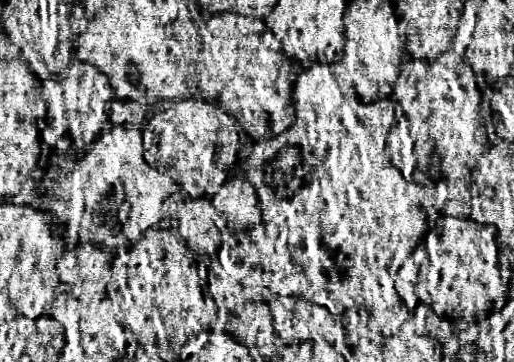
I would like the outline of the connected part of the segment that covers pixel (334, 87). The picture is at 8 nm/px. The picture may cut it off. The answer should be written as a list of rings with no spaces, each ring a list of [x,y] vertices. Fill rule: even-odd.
[[[311,64],[292,85],[295,122],[283,136],[257,142],[245,162],[245,176],[261,208],[261,220],[249,230],[251,242],[259,252],[263,270],[263,286],[269,296],[293,296],[309,304],[323,306],[331,314],[341,314],[357,308],[361,320],[381,336],[395,336],[407,316],[407,306],[395,292],[393,280],[403,262],[411,256],[417,244],[425,238],[431,224],[431,202],[419,186],[411,186],[385,158],[383,146],[387,134],[397,124],[393,99],[365,104],[357,98],[351,86],[345,64]],[[285,142],[297,146],[303,154],[293,170],[293,184],[283,184],[285,190],[275,190],[273,178],[279,168],[279,152]],[[339,252],[345,256],[345,266],[339,266]]]

